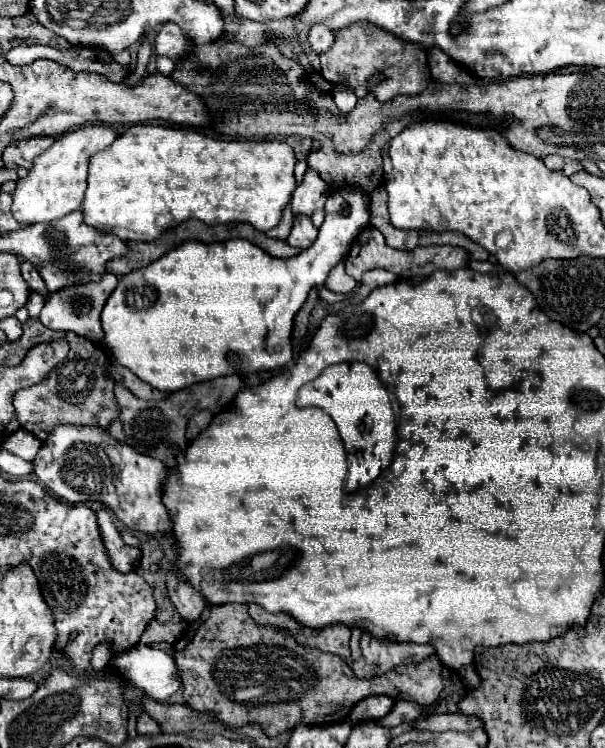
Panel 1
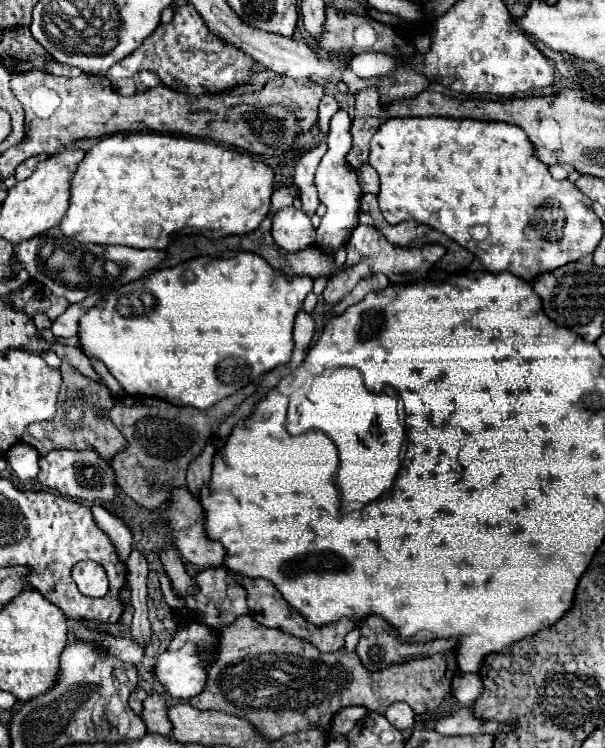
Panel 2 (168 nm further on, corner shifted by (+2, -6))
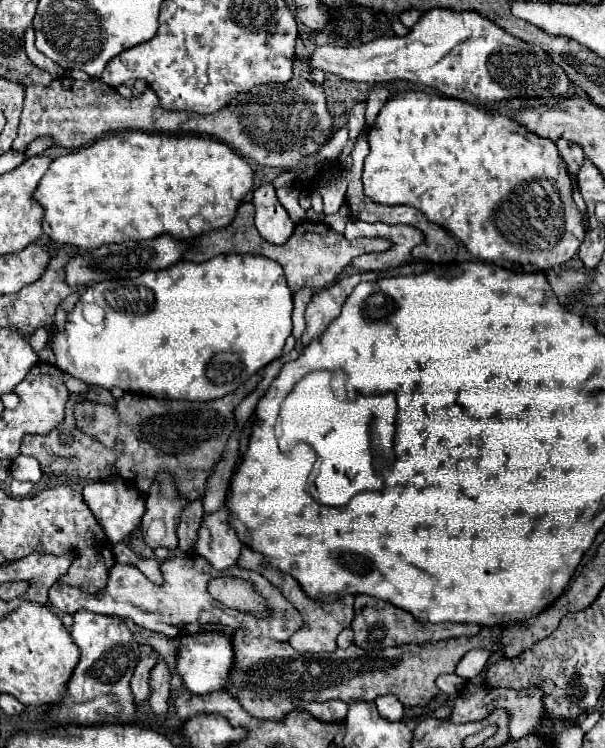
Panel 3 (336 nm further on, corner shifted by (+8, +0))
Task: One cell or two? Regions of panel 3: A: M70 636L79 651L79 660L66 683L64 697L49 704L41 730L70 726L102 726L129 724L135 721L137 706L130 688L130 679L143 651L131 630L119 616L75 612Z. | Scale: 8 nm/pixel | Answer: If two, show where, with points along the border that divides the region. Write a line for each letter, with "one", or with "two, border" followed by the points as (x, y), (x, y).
A: one

